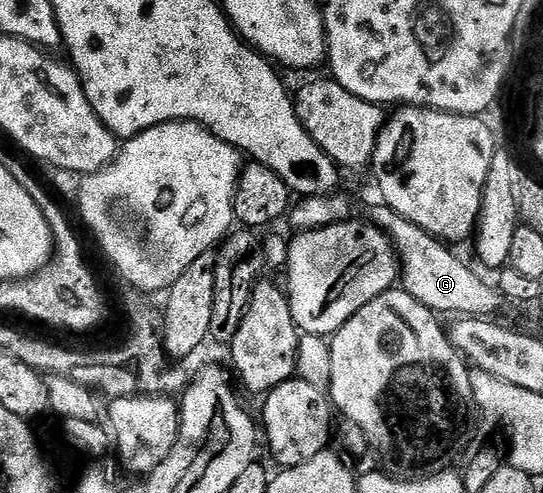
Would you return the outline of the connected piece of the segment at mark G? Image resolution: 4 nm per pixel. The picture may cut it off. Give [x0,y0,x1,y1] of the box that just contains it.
[369,207,501,318]

